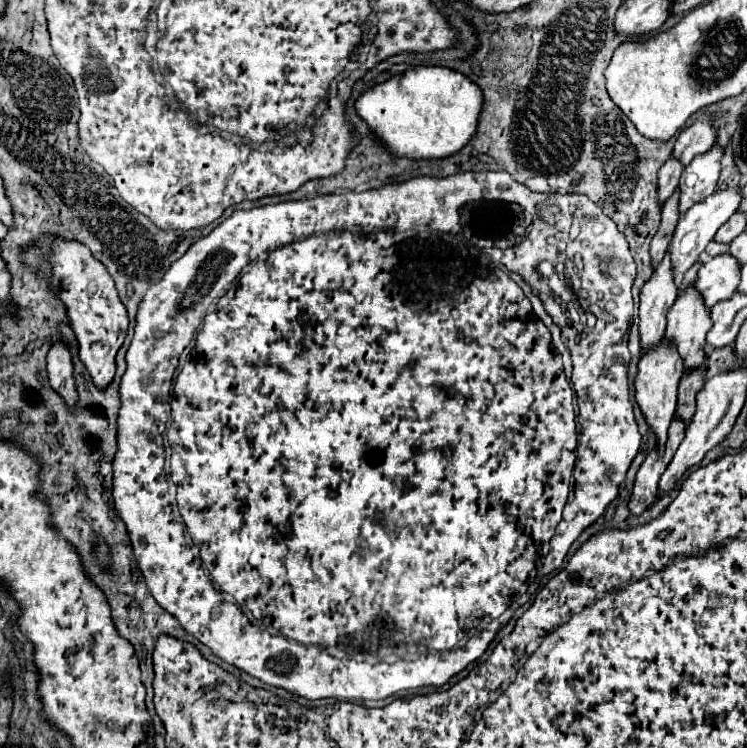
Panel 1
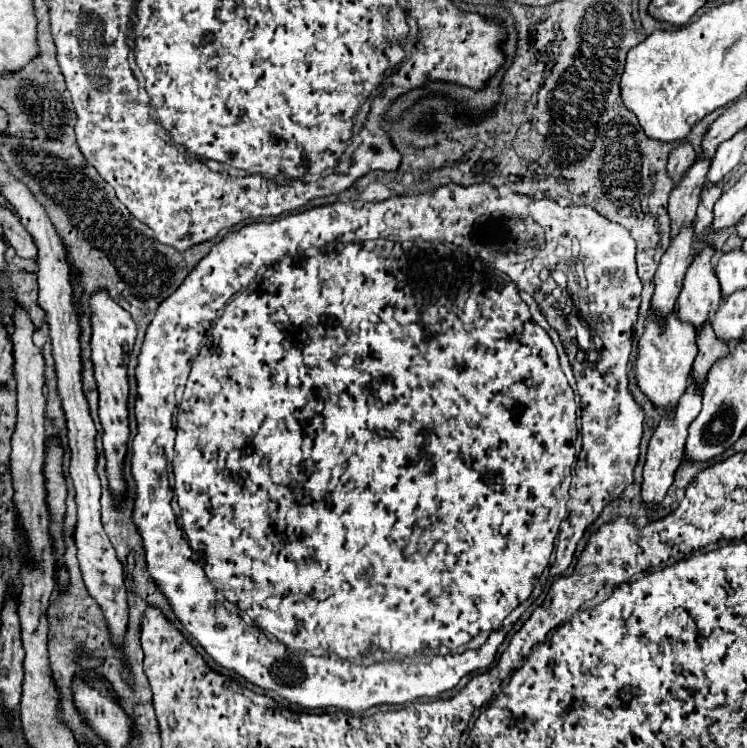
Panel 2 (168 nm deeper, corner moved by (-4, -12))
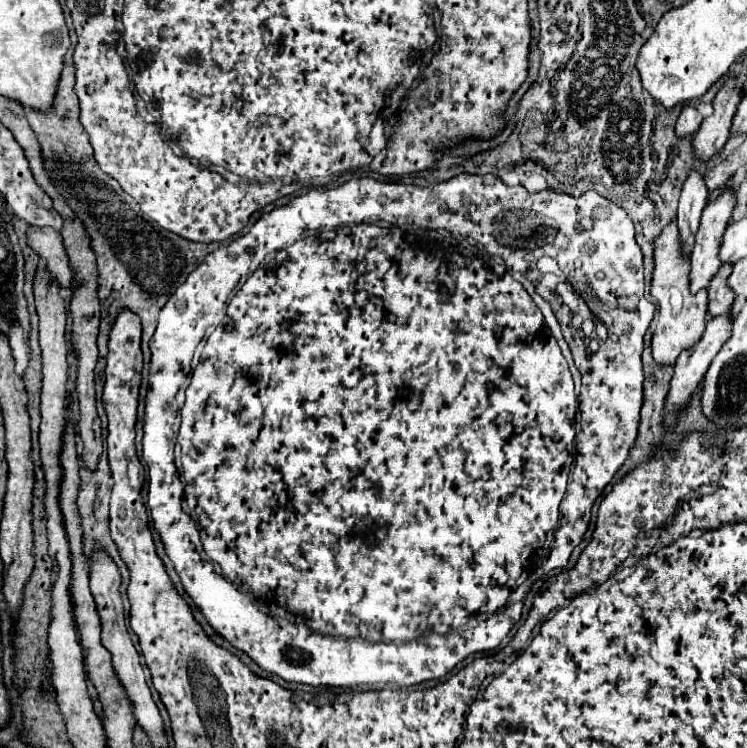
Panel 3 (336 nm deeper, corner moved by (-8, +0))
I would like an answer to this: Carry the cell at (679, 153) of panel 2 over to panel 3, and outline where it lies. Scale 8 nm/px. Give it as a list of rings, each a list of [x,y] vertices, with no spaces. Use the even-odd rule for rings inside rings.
[[[684,106],[678,120],[676,120],[676,134],[678,136],[690,136],[694,134],[702,124],[702,116],[694,106]]]

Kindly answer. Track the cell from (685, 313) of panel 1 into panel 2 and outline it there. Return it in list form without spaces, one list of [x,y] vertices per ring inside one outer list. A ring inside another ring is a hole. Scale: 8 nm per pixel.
[[[704,248],[694,258],[694,262],[686,272],[682,292],[678,296],[676,316],[682,322],[692,324],[696,332],[702,330],[702,326],[710,320],[710,312],[714,314],[722,302],[720,284],[710,264],[712,256],[714,256],[714,250]]]

